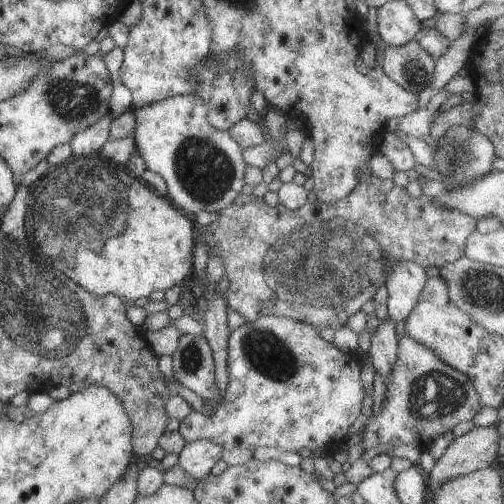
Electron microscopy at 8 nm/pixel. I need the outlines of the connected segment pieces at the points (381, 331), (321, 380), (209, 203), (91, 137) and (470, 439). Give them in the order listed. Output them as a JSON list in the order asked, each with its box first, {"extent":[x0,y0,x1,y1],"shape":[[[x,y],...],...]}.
[{"extent":[368,316,399,383],"shape":[[[389,316],[386,320],[379,320],[378,328],[371,333],[368,354],[375,372],[380,374],[384,383],[388,383],[388,378],[392,374],[392,366],[398,356],[399,340],[396,339],[395,326],[394,320]]]},{"extent":[179,315,366,452],"shape":[[[260,315],[256,320],[246,321],[238,329],[230,333],[228,339],[228,374],[229,382],[226,386],[226,392],[222,396],[222,400],[216,406],[216,412],[211,415],[203,415],[193,410],[188,416],[185,416],[180,423],[179,432],[184,436],[186,442],[195,441],[196,439],[208,439],[216,444],[220,444],[225,449],[248,449],[255,451],[260,446],[274,446],[282,451],[298,452],[302,448],[306,450],[318,450],[322,446],[326,446],[328,442],[340,442],[345,437],[348,428],[360,416],[360,408],[362,408],[362,400],[366,396],[364,383],[360,379],[361,362],[360,355],[356,351],[342,352],[333,342],[328,342],[320,336],[319,329],[313,324],[307,322],[292,320],[288,317],[274,315]]]},{"extent":[130,93,247,214],"shape":[[[195,93],[178,94],[142,108],[131,107],[130,110],[136,122],[133,133],[138,153],[144,159],[146,168],[164,179],[168,189],[167,197],[177,207],[194,214],[202,210],[218,213],[232,204],[236,196],[242,193],[247,167],[243,149],[228,131],[218,130],[212,124],[208,124],[208,105],[200,96]]]},{"extent":[69,112,114,157],"shape":[[[108,112],[100,117],[92,126],[88,126],[84,132],[79,132],[69,142],[74,157],[88,157],[98,155],[102,146],[110,139],[110,127],[114,122],[114,114]]]},{"extent":[427,425,500,492],"shape":[[[494,425],[474,427],[468,433],[455,438],[427,474],[432,492],[450,478],[488,468],[498,457],[500,439],[498,428]]]}]

